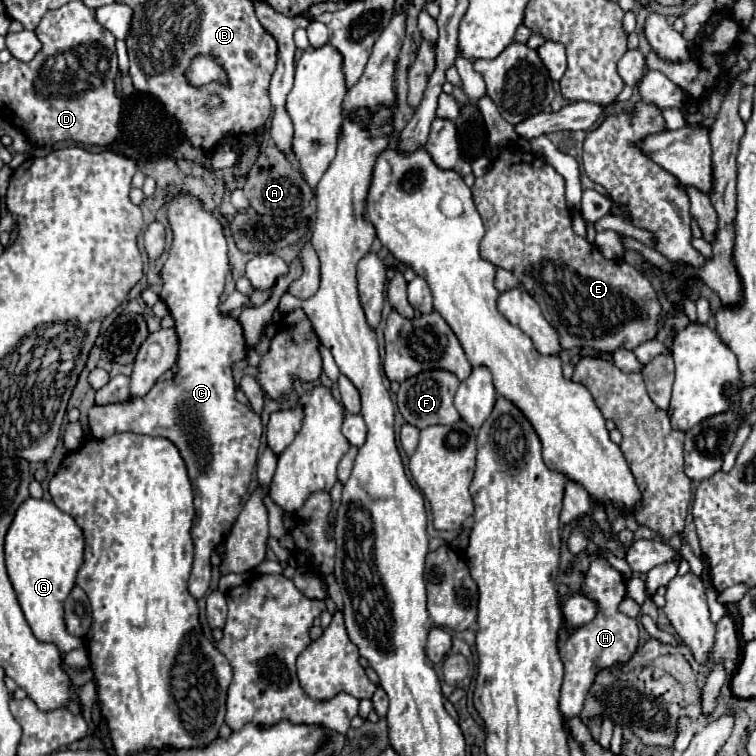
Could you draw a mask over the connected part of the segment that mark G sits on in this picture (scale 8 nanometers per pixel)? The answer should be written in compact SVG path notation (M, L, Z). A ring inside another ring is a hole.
M28 498L14 516L4 552L10 582L34 636L40 642L56 644L62 654L78 648L82 640L64 628L64 600L76 586L76 572L84 564L84 536L76 520L54 502Z

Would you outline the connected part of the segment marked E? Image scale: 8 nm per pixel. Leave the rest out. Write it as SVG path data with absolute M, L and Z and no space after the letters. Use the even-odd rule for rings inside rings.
M504 148L492 168L476 178L472 196L482 216L486 234L480 242L480 254L498 268L510 270L540 304L546 320L556 328L562 348L590 346L600 352L616 352L618 348L636 350L654 338L660 320L660 302L650 282L624 260L608 260L602 252L588 244L586 238L572 232L572 210L564 196L564 178L542 158L532 152Z

